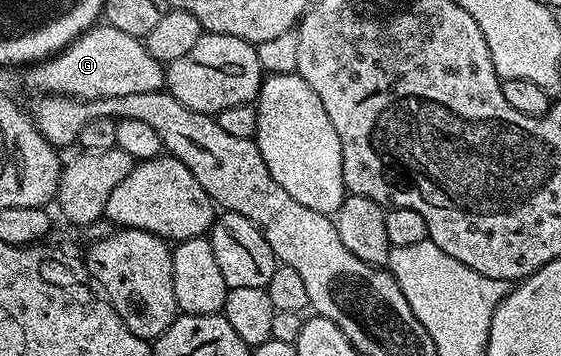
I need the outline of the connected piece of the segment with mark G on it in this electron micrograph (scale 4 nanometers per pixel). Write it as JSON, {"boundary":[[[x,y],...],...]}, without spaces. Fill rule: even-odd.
{"boundary":[[[109,25],[90,27],[61,52],[33,64],[26,72],[26,83],[34,93],[72,95],[76,99],[128,97],[128,93],[152,93],[166,86],[165,66],[148,53],[145,42]]]}

